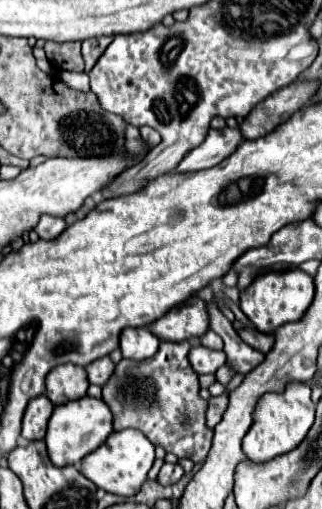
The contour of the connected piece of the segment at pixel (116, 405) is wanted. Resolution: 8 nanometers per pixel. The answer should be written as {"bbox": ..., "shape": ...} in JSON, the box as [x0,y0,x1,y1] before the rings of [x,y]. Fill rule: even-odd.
{"bbox":[102,341,212,463],"shape":[[[162,341],[158,353],[148,359],[148,361],[132,361],[132,359],[122,359],[116,365],[114,375],[108,379],[108,383],[102,387],[102,399],[106,401],[106,405],[110,407],[112,415],[114,415],[114,429],[126,429],[126,427],[134,427],[138,431],[142,431],[152,443],[162,445],[168,453],[174,453],[178,457],[188,457],[194,463],[204,461],[210,445],[212,445],[212,429],[206,427],[206,401],[198,397],[200,385],[198,385],[198,375],[196,371],[190,367],[188,361],[188,353],[190,353],[190,341],[180,341],[180,343],[172,343],[172,341]],[[196,419],[196,431],[186,431],[188,421]]]}

